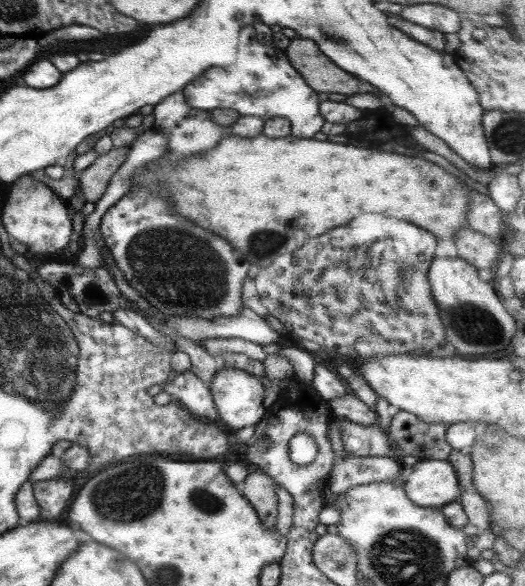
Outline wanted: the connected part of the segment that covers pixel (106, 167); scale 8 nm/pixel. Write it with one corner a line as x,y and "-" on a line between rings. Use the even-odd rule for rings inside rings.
127,144
123,148
109,149
108,152
98,155
85,170
79,172
78,186
85,203
95,204
104,194
111,176
125,161
129,147
131,147
131,144

